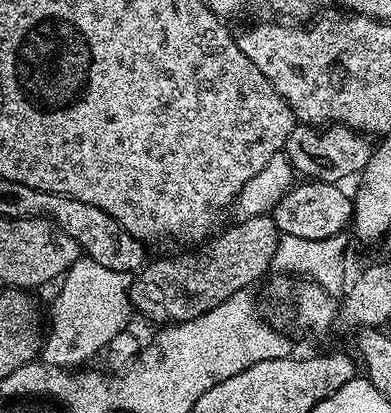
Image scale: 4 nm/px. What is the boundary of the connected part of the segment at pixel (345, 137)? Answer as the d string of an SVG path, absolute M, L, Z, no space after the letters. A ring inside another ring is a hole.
M343 123L332 124L328 129L318 130L313 125L294 126L291 137L284 145L294 172L301 171L306 180L320 183L340 184L348 175L356 176L367 165L373 155L374 144L370 136L354 131ZM321 131L321 132L317 132Z

